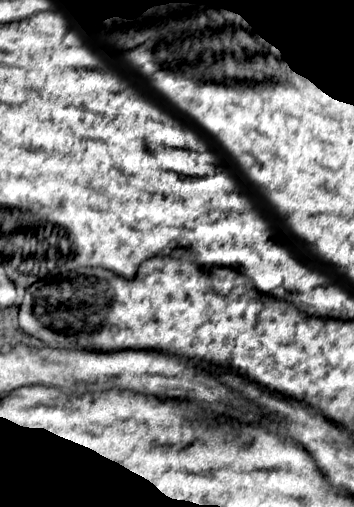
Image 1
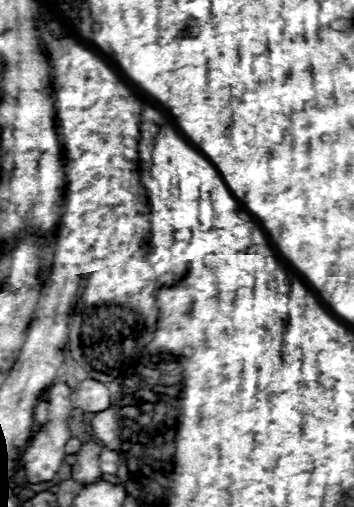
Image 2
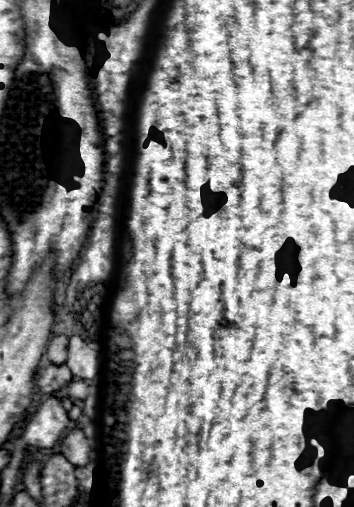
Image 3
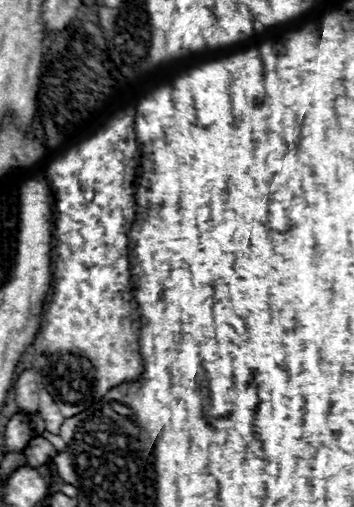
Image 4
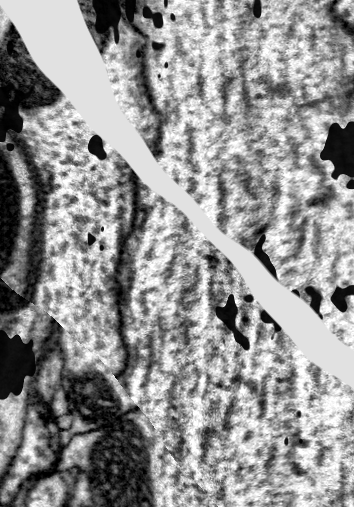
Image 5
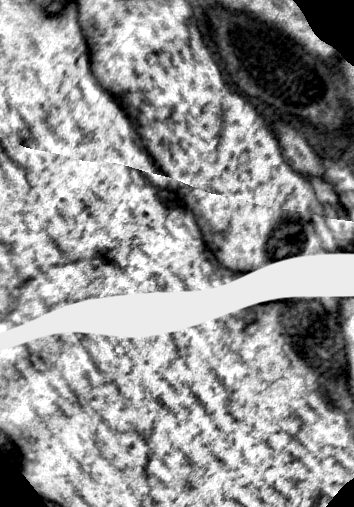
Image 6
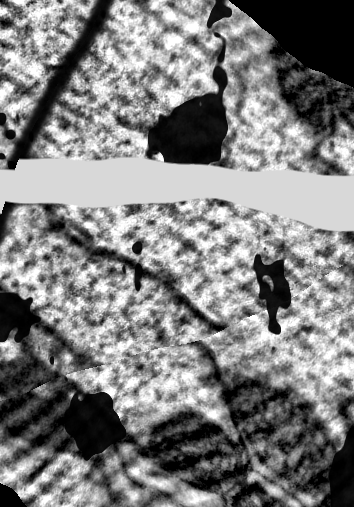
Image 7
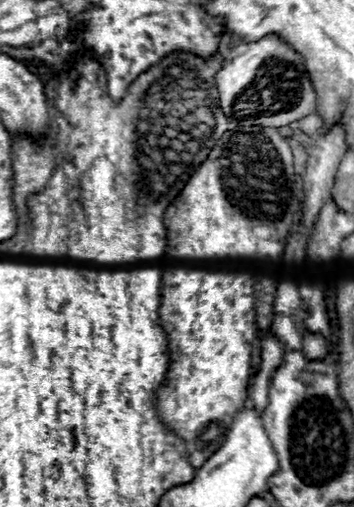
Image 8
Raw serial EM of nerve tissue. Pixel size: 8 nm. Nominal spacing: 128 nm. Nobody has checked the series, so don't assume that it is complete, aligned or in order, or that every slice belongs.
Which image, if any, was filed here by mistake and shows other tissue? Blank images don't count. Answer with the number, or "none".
none

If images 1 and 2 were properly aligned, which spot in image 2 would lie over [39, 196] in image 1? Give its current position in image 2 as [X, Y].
[198, 394]

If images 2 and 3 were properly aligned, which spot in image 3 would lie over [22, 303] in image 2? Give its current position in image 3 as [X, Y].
[16, 268]

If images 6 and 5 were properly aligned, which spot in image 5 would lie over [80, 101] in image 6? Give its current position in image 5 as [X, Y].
[176, 116]

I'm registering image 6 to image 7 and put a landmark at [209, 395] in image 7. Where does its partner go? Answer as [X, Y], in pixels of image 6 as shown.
[104, 22]

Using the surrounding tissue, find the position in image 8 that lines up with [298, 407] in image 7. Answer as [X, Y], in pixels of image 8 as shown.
[155, 110]

